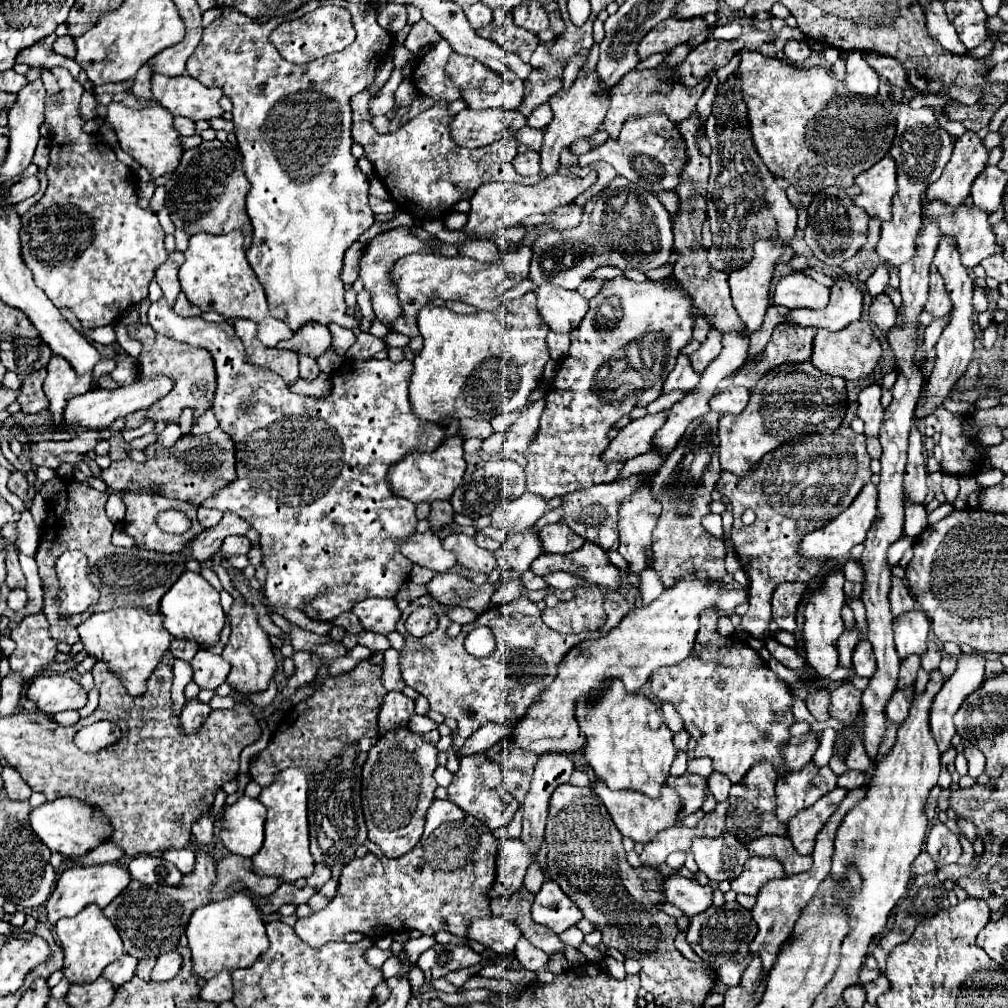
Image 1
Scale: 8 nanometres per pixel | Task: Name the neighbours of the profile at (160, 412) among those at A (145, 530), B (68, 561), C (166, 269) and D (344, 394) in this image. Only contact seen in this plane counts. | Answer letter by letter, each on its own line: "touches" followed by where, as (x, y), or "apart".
A: apart
B: apart
C: apart
D: touches (196, 346)

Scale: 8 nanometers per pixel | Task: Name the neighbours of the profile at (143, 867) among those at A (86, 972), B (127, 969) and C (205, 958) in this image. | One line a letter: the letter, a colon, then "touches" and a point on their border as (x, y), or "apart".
A: apart
B: apart
C: apart

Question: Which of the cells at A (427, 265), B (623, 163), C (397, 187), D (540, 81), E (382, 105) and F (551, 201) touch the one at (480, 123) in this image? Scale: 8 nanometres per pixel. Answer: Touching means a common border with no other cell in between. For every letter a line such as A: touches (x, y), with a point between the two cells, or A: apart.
A: apart
B: apart
C: touches (473, 147)
D: touches (521, 113)
E: apart
F: apart

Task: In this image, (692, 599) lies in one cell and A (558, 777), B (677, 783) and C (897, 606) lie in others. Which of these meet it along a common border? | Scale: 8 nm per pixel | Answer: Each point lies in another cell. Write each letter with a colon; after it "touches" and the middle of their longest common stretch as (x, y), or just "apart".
A: touches (555, 751)
B: apart
C: apart

